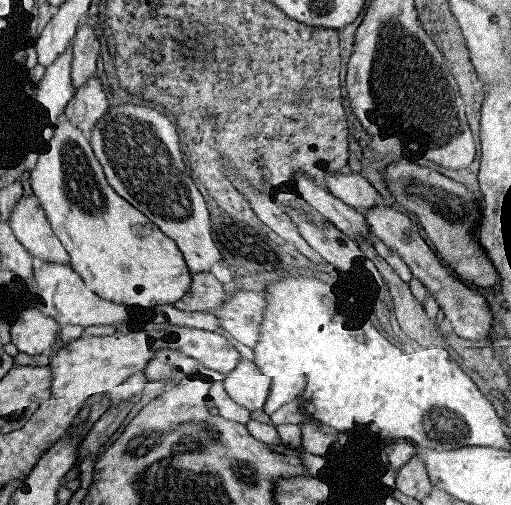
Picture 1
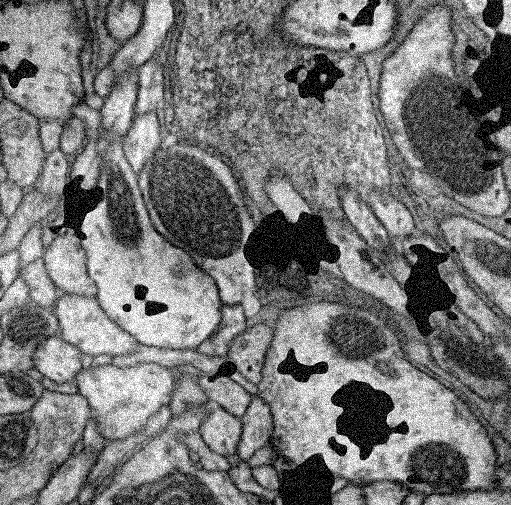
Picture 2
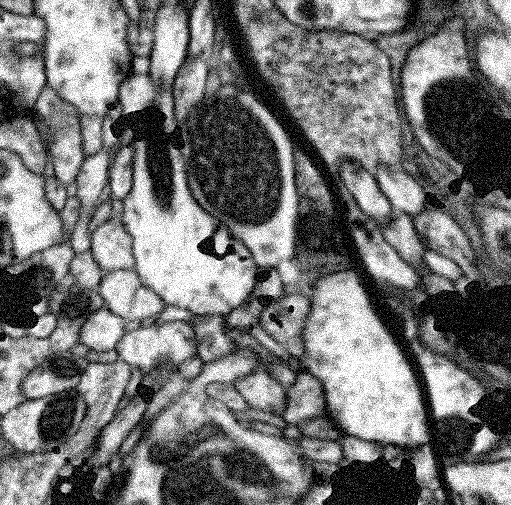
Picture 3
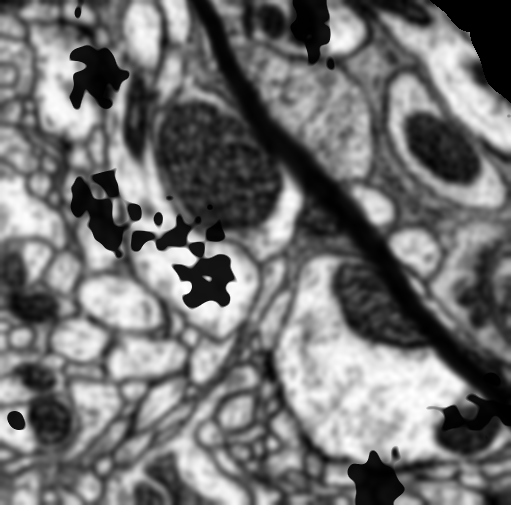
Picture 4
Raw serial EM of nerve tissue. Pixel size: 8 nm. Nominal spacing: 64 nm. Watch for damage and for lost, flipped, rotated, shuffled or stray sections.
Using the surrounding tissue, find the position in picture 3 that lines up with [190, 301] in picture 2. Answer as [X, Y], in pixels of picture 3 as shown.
[223, 270]

